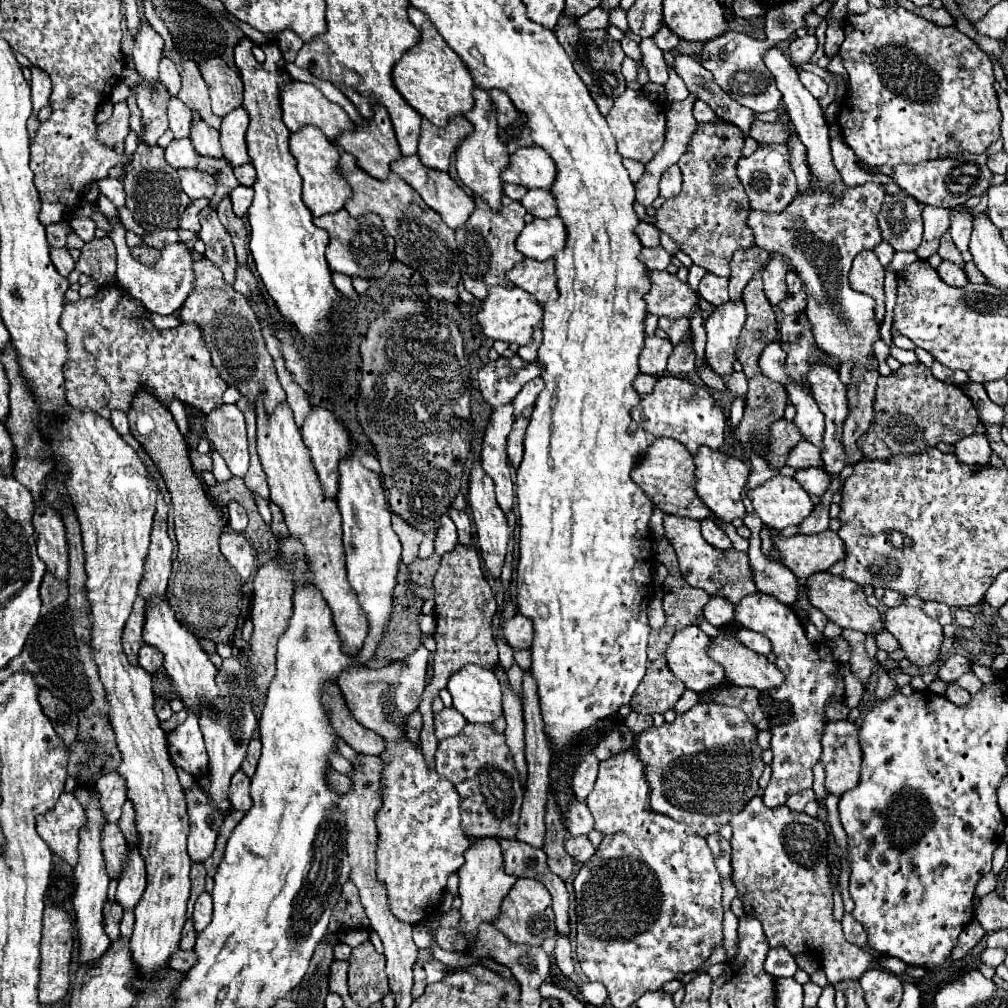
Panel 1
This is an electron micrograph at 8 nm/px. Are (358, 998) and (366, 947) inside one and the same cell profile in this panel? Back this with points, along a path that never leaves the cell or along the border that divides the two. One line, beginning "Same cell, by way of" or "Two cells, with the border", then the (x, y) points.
Same cell, by way of (366, 973)

